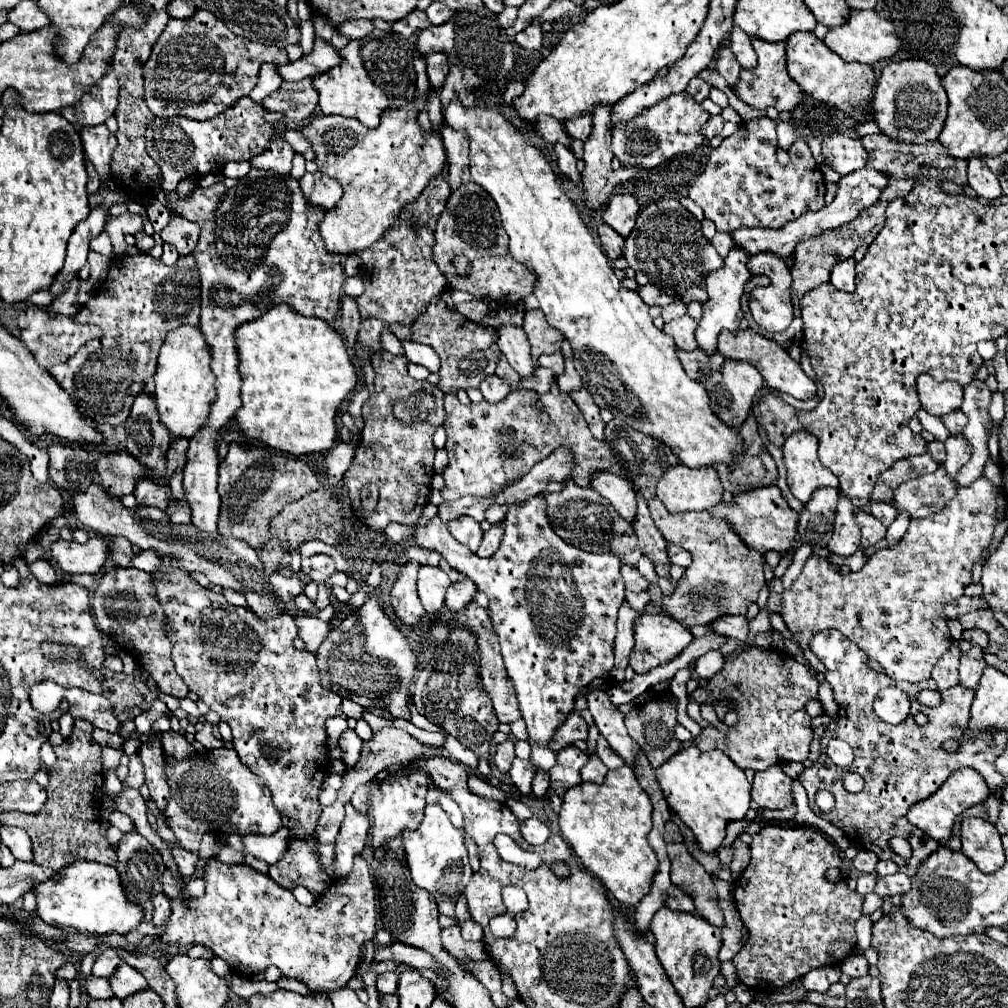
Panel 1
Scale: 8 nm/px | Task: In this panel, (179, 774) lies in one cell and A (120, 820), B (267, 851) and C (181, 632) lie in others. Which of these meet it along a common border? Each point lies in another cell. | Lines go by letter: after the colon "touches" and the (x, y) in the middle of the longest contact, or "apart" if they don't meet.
A: apart
B: touches (259, 833)
C: touches (259, 779)

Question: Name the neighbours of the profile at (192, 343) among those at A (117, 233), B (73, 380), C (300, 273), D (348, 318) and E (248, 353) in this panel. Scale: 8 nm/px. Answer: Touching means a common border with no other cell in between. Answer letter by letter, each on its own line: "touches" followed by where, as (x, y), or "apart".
A: apart
B: touches (164, 341)
C: touches (214, 383)
D: apart
E: apart

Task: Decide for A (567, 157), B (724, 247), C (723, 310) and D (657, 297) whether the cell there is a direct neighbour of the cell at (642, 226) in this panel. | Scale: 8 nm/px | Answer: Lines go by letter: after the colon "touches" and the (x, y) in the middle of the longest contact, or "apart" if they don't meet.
A: apart
B: touches (716, 251)
C: touches (707, 276)
D: touches (662, 291)

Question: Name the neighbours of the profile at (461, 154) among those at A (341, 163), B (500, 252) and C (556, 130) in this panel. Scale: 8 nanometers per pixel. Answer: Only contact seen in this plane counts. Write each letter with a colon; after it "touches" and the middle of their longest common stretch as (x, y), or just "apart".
A: touches (444, 149)
B: touches (459, 184)
C: apart

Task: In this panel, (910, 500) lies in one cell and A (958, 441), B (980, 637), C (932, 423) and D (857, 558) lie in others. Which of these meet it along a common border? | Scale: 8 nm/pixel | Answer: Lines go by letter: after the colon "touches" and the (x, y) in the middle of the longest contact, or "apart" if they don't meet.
A: touches (947, 472)
B: apart
C: apart
D: apart

